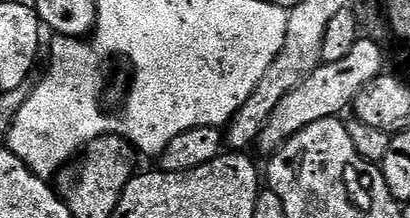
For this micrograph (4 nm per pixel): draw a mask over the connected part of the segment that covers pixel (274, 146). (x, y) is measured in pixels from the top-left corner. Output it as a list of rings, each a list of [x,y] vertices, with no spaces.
[[[366,35],[361,36],[353,45],[353,49],[338,62],[323,62],[305,81],[294,87],[289,94],[275,107],[268,122],[261,129],[258,148],[265,155],[276,153],[298,131],[310,127],[310,123],[318,123],[318,119],[340,117],[343,109],[355,102],[356,96],[366,86],[381,76],[384,69],[384,53],[376,41]]]

